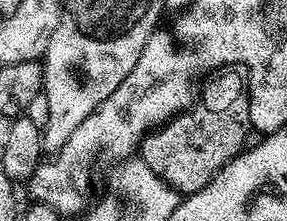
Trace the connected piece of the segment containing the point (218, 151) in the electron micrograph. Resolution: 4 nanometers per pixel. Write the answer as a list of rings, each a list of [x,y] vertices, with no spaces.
[[[222,69],[211,74],[201,84],[200,94],[193,106],[152,131],[142,140],[140,158],[144,165],[148,165],[148,169],[152,169],[152,173],[156,173],[156,177],[160,177],[160,181],[164,181],[172,190],[177,191],[179,196],[185,197],[204,189],[204,185],[212,181],[214,174],[225,163],[235,159],[242,152],[244,135],[250,127],[247,80],[241,70]]]

